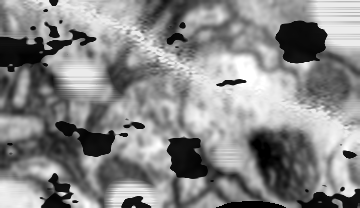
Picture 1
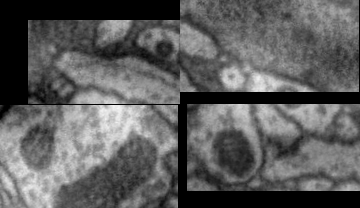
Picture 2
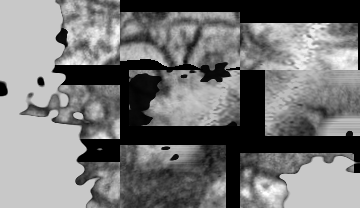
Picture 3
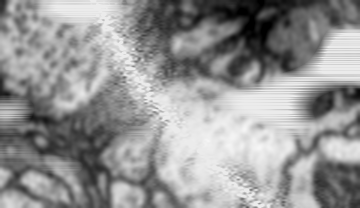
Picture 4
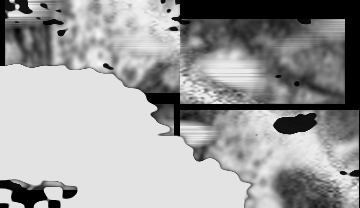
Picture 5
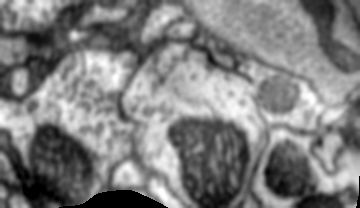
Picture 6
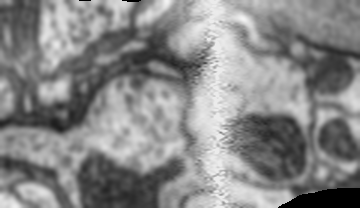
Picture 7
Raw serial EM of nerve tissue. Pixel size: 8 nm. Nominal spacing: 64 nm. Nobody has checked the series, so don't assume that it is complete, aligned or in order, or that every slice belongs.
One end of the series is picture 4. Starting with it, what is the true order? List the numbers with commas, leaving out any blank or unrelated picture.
4, 5, 1, 6, 7, 3, 2

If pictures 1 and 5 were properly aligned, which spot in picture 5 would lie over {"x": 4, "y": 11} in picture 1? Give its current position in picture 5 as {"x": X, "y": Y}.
{"x": 20, "y": 29}

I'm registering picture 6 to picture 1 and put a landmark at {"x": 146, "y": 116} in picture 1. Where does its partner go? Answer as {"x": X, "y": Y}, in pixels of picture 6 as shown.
{"x": 87, "y": 97}

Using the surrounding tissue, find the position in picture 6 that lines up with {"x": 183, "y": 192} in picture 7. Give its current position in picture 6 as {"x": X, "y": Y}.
{"x": 121, "y": 161}

